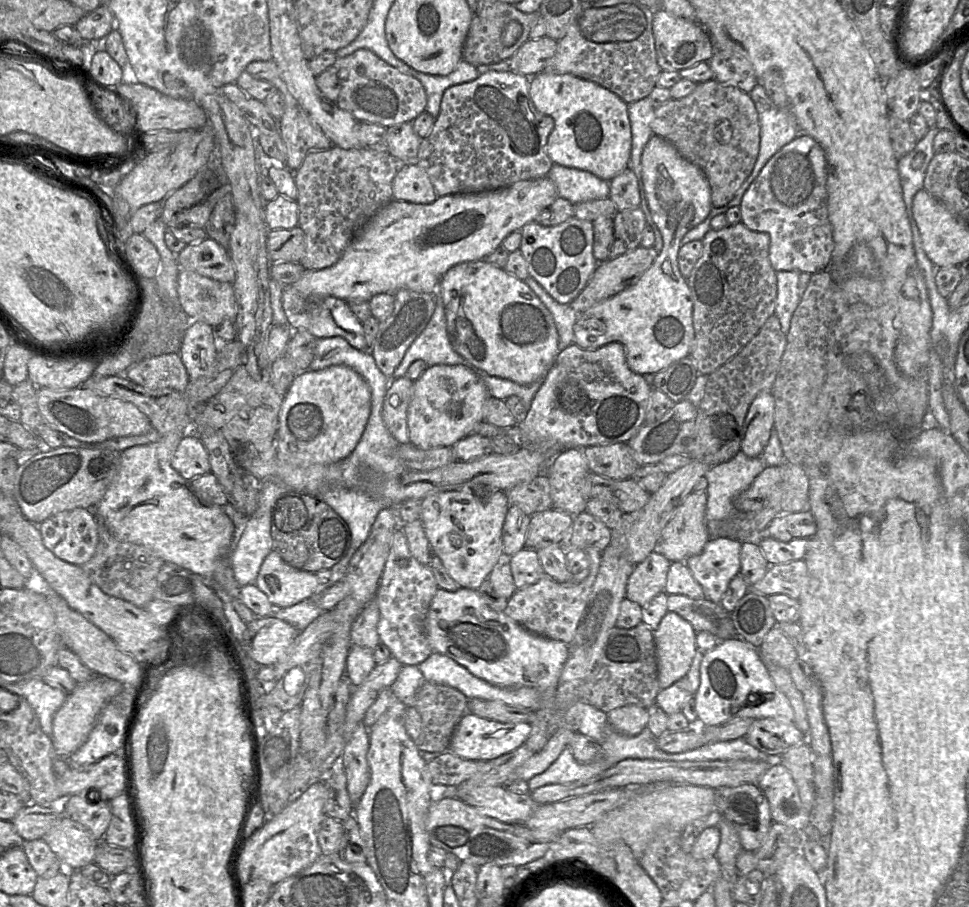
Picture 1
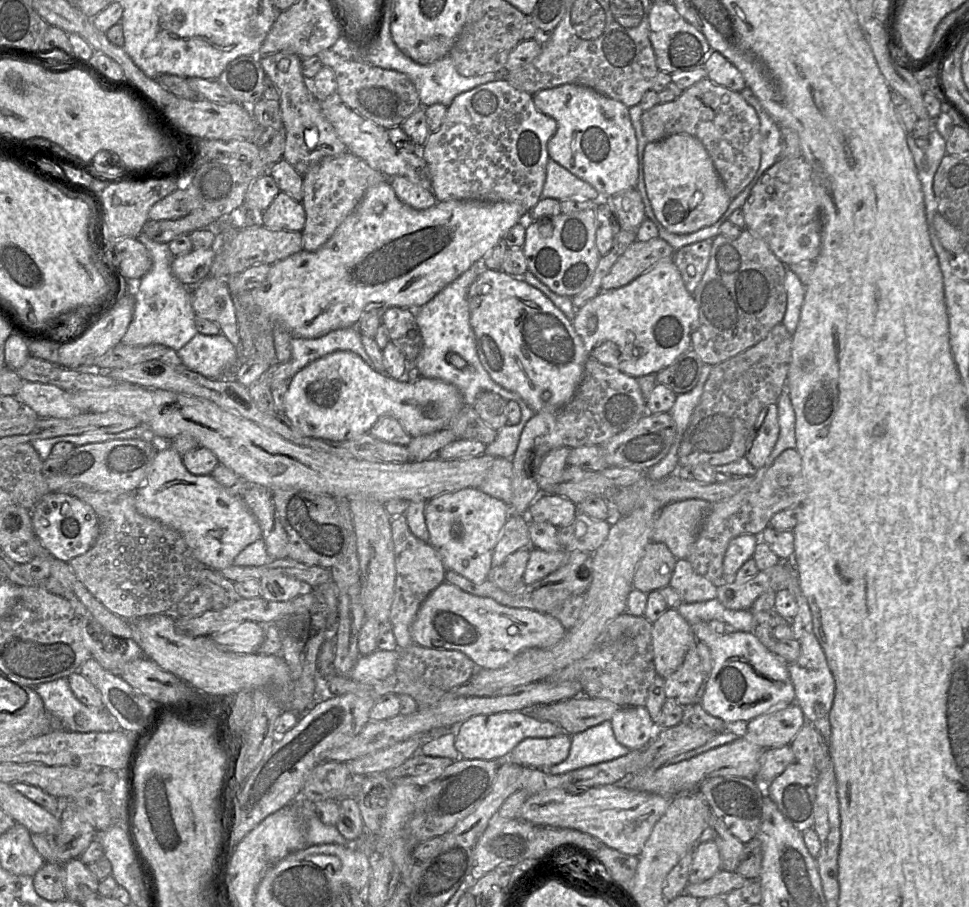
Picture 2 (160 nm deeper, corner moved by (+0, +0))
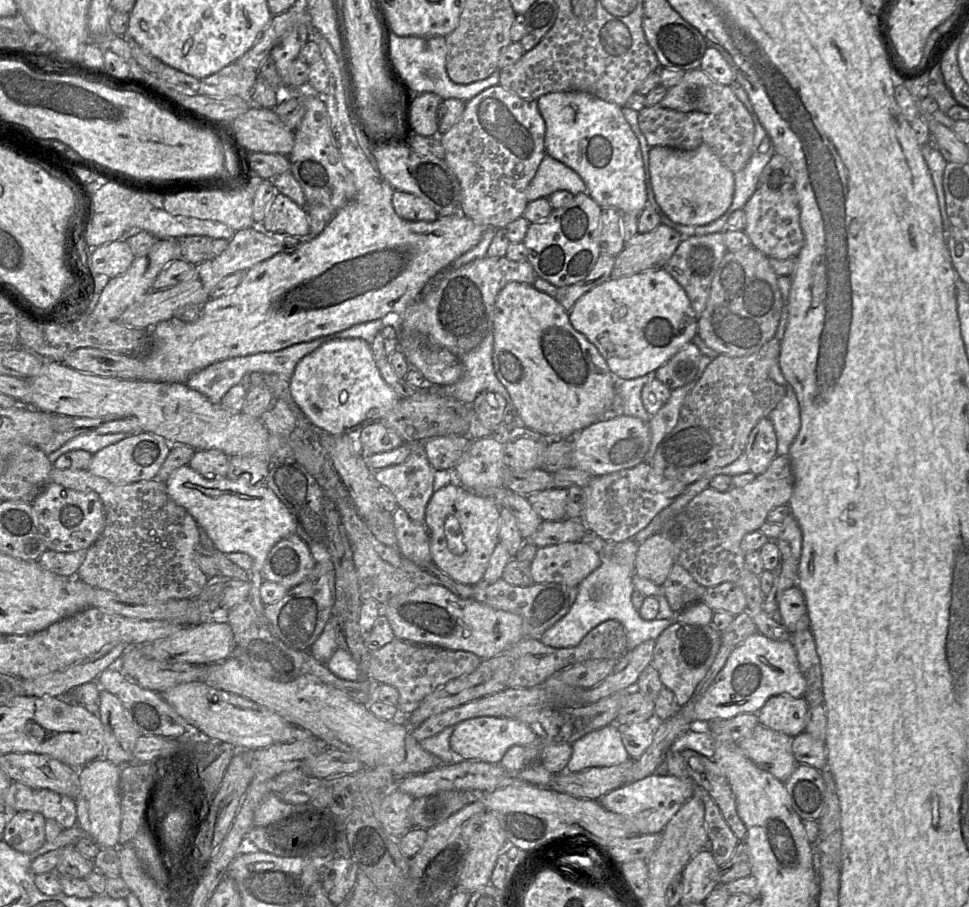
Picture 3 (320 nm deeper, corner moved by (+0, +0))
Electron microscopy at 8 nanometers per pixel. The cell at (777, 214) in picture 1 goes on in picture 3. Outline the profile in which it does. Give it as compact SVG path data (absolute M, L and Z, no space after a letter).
M757 187L743 207L745 217L744 232L751 246L768 258L796 258L803 244L804 236L800 225L800 207L795 189L772 192L765 187Z

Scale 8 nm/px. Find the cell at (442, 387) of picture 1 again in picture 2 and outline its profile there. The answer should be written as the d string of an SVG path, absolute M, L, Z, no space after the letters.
M336 351L299 370L288 382L284 414L305 436L344 441L369 434L382 416L396 418L411 437L419 437L449 427L464 406L460 391L434 378L415 383L395 380L377 371L359 355Z

